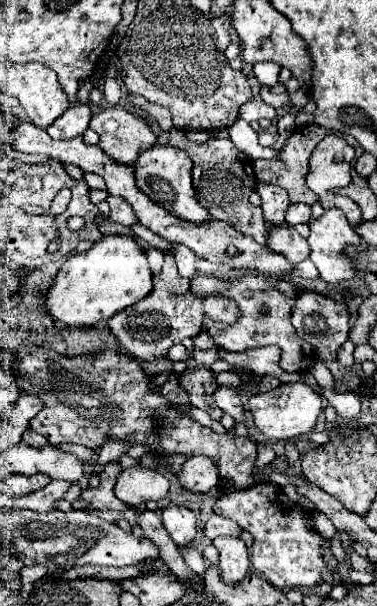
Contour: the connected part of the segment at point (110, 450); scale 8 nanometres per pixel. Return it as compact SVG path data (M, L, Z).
M117 440L115 442L109 442L109 444L105 444L103 448L101 448L101 452L99 452L99 458L91 464L91 476L89 476L89 488L95 488L95 486L99 486L99 472L101 472L101 468L105 466L105 464L109 464L109 462L113 462L113 460L117 460L121 454L125 454L129 450L129 446L127 444L117 444Z

